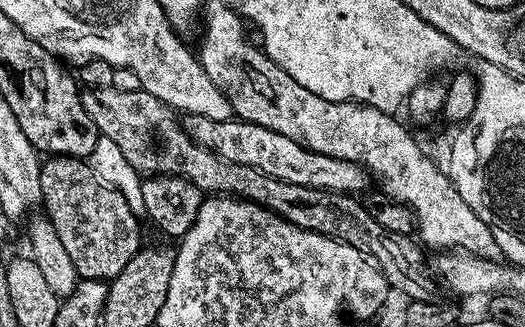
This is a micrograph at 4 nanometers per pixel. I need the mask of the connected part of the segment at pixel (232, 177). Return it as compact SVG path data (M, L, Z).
M91 87L81 90L80 100L100 135L104 135L110 141L117 144L118 149L126 156L126 161L133 165L140 174L149 175L177 175L183 179L189 179L198 189L205 193L217 195L231 195L238 199L248 199L276 215L281 215L286 221L298 225L307 231L313 231L319 235L325 235L331 239L340 239L343 243L354 245L361 255L368 256L379 267L380 272L388 279L389 288L401 291L408 295L409 300L433 298L437 280L428 276L424 268L424 255L416 248L417 240L412 235L402 233L390 233L366 213L363 202L359 198L350 195L339 195L336 191L323 191L322 189L306 189L306 185L290 185L290 181L278 181L269 175L263 175L258 169L250 169L246 165L238 165L210 153L202 145L198 145L184 131L181 116L166 106L158 97L151 95L143 89L139 91L118 90L116 87Z

